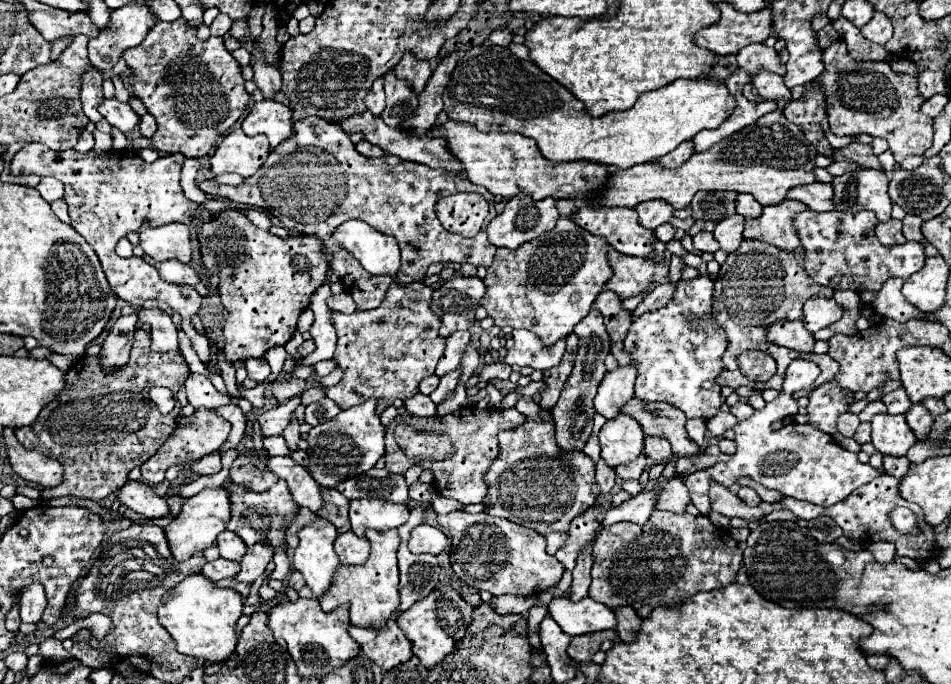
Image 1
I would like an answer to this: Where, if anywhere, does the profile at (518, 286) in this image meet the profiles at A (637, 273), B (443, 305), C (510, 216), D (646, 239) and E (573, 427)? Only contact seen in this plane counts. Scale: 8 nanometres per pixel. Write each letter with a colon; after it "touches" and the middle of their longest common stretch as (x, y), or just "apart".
A: touches (611, 269)
B: touches (484, 293)
C: touches (529, 241)
D: touches (591, 233)
E: touches (582, 319)

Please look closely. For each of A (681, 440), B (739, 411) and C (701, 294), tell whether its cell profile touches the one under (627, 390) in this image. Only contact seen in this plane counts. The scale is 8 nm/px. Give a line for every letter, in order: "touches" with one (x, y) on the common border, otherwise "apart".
A: touches (626, 403)
B: apart
C: touches (635, 378)

